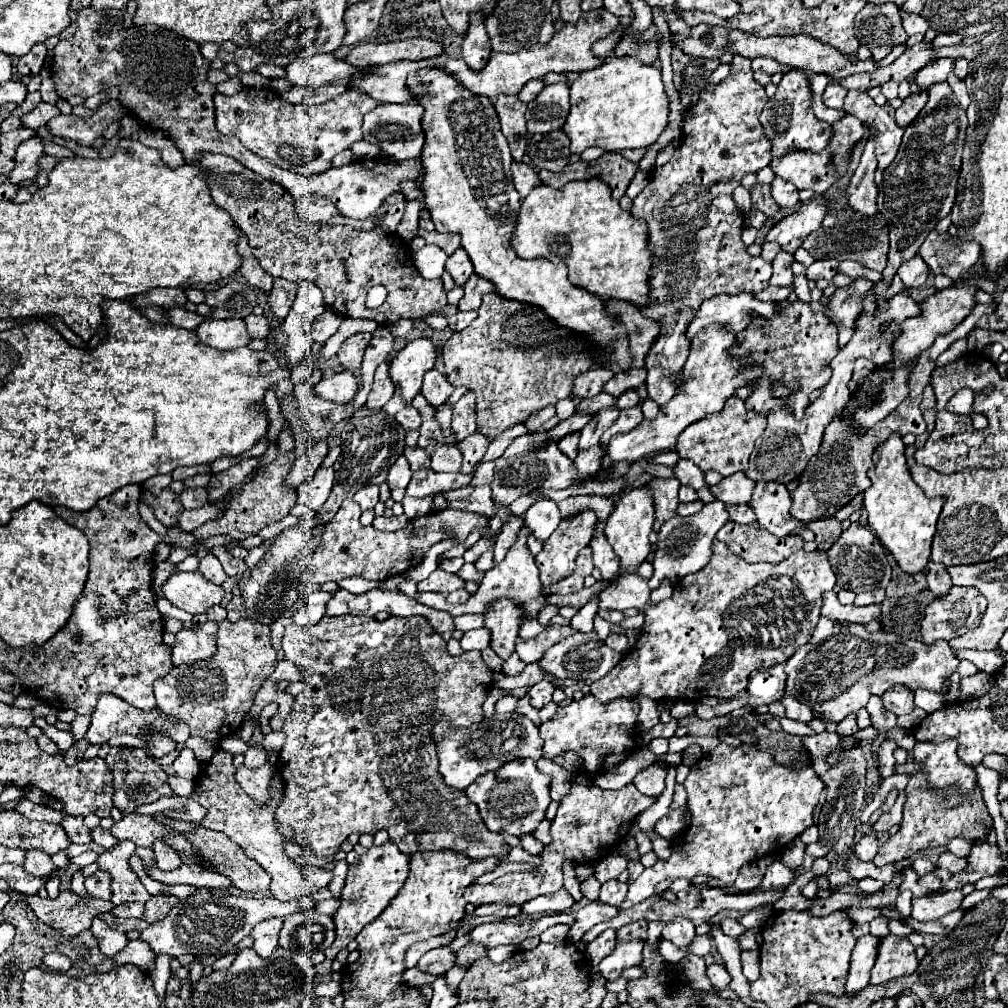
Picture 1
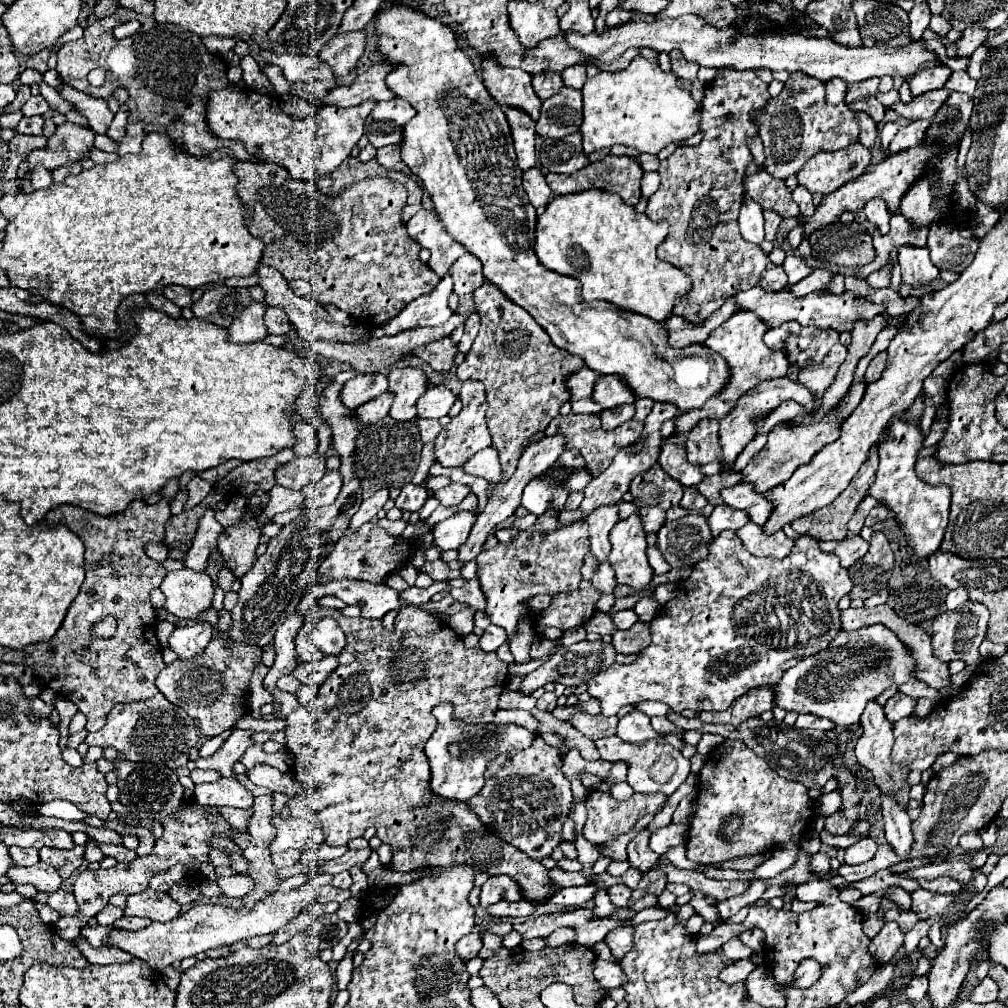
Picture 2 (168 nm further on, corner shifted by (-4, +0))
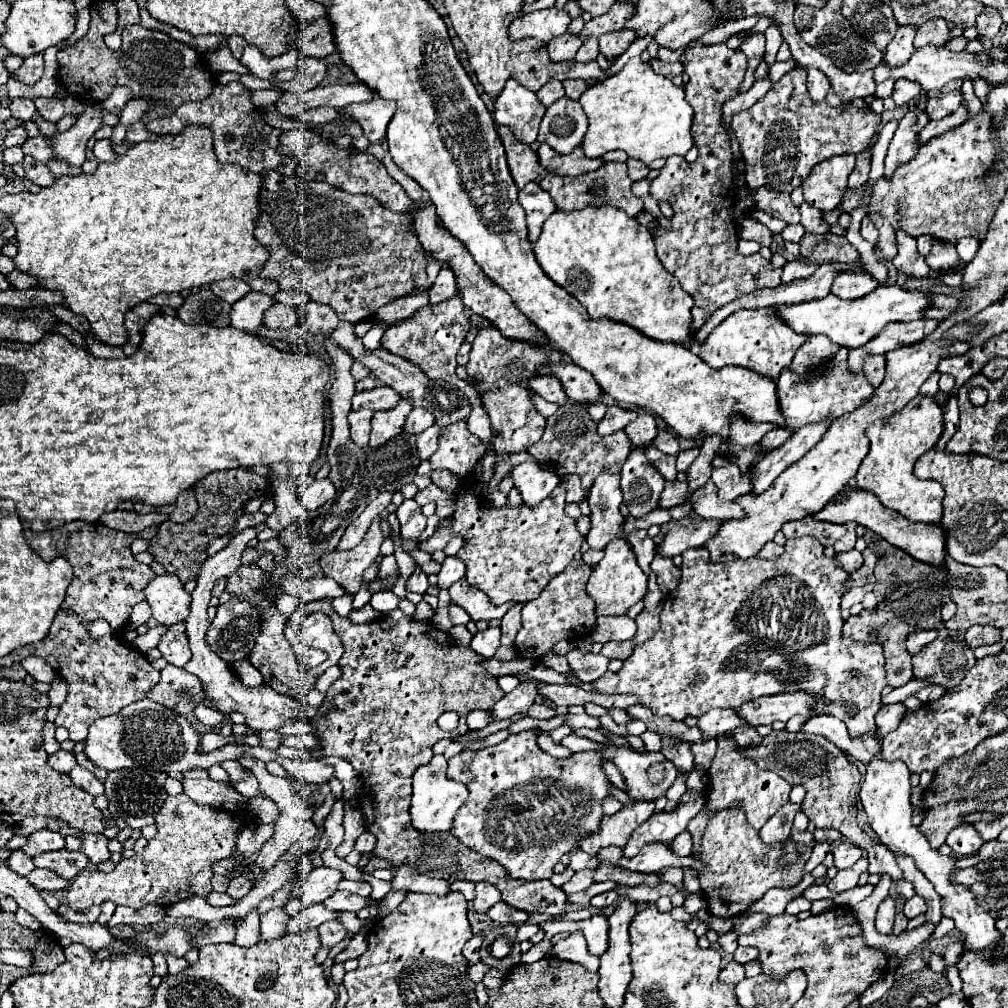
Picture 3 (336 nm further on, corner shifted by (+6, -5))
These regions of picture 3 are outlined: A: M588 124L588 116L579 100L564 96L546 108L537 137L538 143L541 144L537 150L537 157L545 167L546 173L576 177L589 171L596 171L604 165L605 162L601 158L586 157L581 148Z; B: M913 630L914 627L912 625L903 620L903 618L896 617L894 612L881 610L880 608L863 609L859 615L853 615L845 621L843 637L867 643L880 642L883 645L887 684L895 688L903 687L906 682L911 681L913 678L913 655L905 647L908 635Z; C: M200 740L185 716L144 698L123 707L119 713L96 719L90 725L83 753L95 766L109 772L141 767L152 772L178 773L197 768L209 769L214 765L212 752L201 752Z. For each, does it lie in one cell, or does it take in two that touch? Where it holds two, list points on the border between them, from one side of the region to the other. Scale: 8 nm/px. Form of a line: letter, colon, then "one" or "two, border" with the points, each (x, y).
A: two, border (541, 144), (545, 142), (561, 153), (568, 153), (577, 146), (580, 147)
B: one
C: one

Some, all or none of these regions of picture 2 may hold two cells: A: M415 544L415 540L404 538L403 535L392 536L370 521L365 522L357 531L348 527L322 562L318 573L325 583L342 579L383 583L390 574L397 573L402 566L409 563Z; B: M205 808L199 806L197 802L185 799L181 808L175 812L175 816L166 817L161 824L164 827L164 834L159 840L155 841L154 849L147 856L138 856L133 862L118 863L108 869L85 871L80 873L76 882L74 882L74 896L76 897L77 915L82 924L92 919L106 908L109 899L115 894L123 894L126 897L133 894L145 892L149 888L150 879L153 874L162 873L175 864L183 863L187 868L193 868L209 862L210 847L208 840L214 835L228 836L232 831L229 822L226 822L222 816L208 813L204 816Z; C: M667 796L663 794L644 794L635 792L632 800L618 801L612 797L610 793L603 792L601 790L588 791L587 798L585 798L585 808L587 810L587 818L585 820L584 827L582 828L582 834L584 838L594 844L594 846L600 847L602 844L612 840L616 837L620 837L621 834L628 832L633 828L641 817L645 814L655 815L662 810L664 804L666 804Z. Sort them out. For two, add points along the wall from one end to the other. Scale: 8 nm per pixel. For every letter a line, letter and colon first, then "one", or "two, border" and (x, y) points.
A: one
B: one
C: one

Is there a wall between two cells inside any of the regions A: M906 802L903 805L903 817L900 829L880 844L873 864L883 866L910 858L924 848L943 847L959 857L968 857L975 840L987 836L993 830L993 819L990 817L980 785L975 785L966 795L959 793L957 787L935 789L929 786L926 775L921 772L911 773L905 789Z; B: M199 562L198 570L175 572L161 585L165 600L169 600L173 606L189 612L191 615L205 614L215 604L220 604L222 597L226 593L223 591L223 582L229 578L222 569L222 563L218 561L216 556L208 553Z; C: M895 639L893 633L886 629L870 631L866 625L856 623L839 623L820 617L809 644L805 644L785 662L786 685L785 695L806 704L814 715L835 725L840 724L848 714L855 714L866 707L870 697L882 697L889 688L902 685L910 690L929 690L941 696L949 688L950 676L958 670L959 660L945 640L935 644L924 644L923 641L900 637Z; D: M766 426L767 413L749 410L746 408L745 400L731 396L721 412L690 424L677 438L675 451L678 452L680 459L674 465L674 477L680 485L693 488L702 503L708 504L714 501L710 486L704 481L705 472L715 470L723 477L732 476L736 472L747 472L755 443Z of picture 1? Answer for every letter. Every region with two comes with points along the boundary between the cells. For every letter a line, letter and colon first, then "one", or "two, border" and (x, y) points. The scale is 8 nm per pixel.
A: two, border (974, 841), (958, 836), (954, 837), (945, 848)
B: two, border (198, 570), (208, 579), (221, 586)
C: one
D: two, border (680, 459), (686, 458), (693, 461), (704, 472)

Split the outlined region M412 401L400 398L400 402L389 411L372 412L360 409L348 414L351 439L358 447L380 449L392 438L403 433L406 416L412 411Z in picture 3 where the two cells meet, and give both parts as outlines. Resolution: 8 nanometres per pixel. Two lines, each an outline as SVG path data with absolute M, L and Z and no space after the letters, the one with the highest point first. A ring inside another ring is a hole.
M400 398L400 402L389 411L374 412L371 419L368 450L377 450L388 444L392 438L403 433L406 416L412 411L412 401Z
M360 409L348 414L351 439L358 447L368 449L373 415L371 409Z

